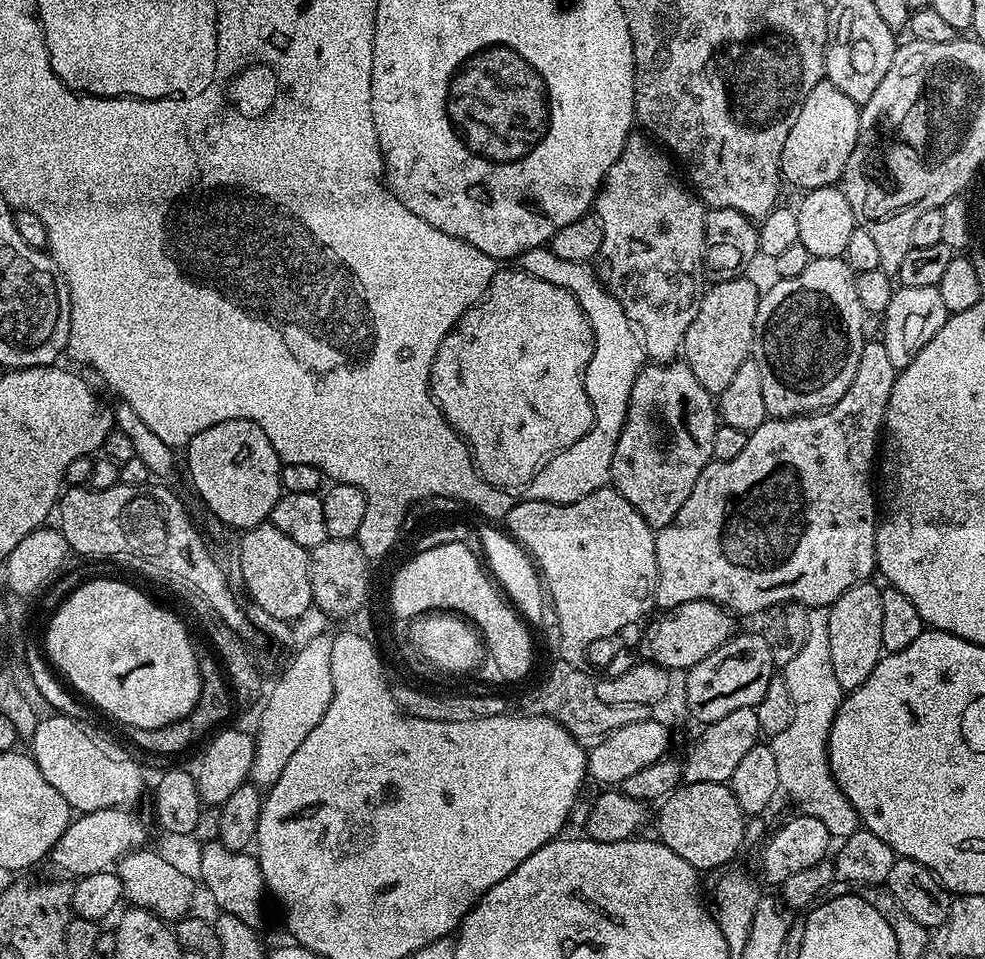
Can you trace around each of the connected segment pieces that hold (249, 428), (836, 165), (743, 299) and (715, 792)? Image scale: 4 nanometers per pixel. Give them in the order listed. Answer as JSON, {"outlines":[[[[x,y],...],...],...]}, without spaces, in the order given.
{"outlines":[[[[231,420],[218,422],[202,434],[198,434],[186,446],[188,452],[188,476],[200,495],[200,500],[216,515],[215,519],[223,524],[225,529],[240,528],[247,530],[265,523],[271,517],[274,506],[280,501],[280,470],[282,461],[274,446],[270,446],[270,438],[262,434],[262,426],[249,420]]],[[[822,82],[806,94],[794,126],[790,126],[790,135],[786,137],[786,146],[782,146],[780,174],[799,190],[809,188],[827,188],[835,185],[844,175],[846,162],[858,142],[860,129],[860,108],[838,86]]],[[[743,275],[735,276],[732,280],[717,280],[711,286],[712,289],[705,291],[699,297],[696,317],[684,335],[682,345],[683,363],[690,366],[694,378],[702,382],[702,386],[707,392],[718,394],[730,386],[734,374],[738,374],[738,366],[750,358],[752,351],[752,339],[754,338],[754,318],[758,314],[758,302],[762,295],[761,289],[756,289],[756,284],[752,280],[744,280]]],[[[681,783],[659,808],[660,817],[656,820],[656,828],[660,831],[660,843],[674,850],[678,858],[686,858],[686,862],[690,862],[690,866],[701,873],[708,872],[711,868],[723,869],[728,866],[723,864],[730,863],[735,858],[736,851],[744,844],[746,817],[728,784]]]]}

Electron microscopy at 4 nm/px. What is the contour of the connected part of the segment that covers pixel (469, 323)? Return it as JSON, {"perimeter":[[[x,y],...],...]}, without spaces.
{"perimeter":[[[508,266],[505,268],[508,268],[505,272],[493,271],[490,286],[486,286],[479,302],[470,310],[466,310],[459,322],[456,323],[456,327],[446,334],[446,338],[442,338],[432,363],[430,387],[432,399],[440,407],[440,412],[448,420],[448,425],[455,430],[457,437],[463,440],[470,449],[475,471],[479,472],[480,477],[495,488],[517,490],[516,488],[527,489],[536,476],[537,470],[551,456],[566,450],[566,446],[578,442],[578,438],[582,438],[590,430],[593,410],[584,390],[584,371],[592,357],[592,327],[580,303],[574,298],[574,294],[562,290],[562,286],[550,286],[550,282],[542,282],[542,278],[532,276],[528,272],[521,272],[519,267]]]}

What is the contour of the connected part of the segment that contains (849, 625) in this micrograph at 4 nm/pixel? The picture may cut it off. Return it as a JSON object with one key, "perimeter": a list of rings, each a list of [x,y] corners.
{"perimeter":[[[872,582],[856,584],[846,594],[842,594],[828,608],[828,625],[830,626],[830,666],[834,666],[834,678],[838,678],[838,686],[851,690],[862,686],[866,678],[879,662],[884,647],[882,646],[882,598],[881,589],[875,588]]]}

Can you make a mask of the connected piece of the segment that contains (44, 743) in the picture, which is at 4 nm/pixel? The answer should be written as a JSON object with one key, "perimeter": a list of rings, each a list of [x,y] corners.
{"perimeter":[[[48,715],[35,725],[30,747],[30,755],[38,770],[42,770],[42,778],[46,778],[46,782],[50,782],[50,786],[54,786],[54,790],[58,790],[58,794],[62,794],[70,807],[80,814],[132,806],[144,792],[144,776],[139,766],[122,749],[108,744],[102,733],[87,728],[83,719]]]}

